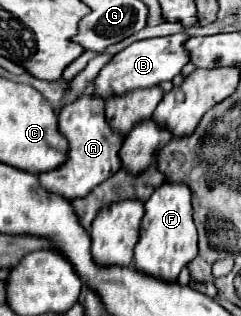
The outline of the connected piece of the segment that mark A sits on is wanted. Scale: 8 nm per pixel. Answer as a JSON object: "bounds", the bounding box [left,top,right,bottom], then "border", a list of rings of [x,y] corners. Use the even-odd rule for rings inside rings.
{"bounds":[38,95,124,201],"border":[[[88,95],[70,105],[64,105],[64,109],[58,113],[58,121],[60,133],[68,139],[68,163],[64,163],[64,167],[56,167],[56,171],[46,171],[44,175],[38,175],[38,179],[46,191],[52,191],[72,201],[88,195],[98,183],[106,181],[120,169],[118,151],[124,135],[108,127],[104,119],[104,101],[92,99]]]}

